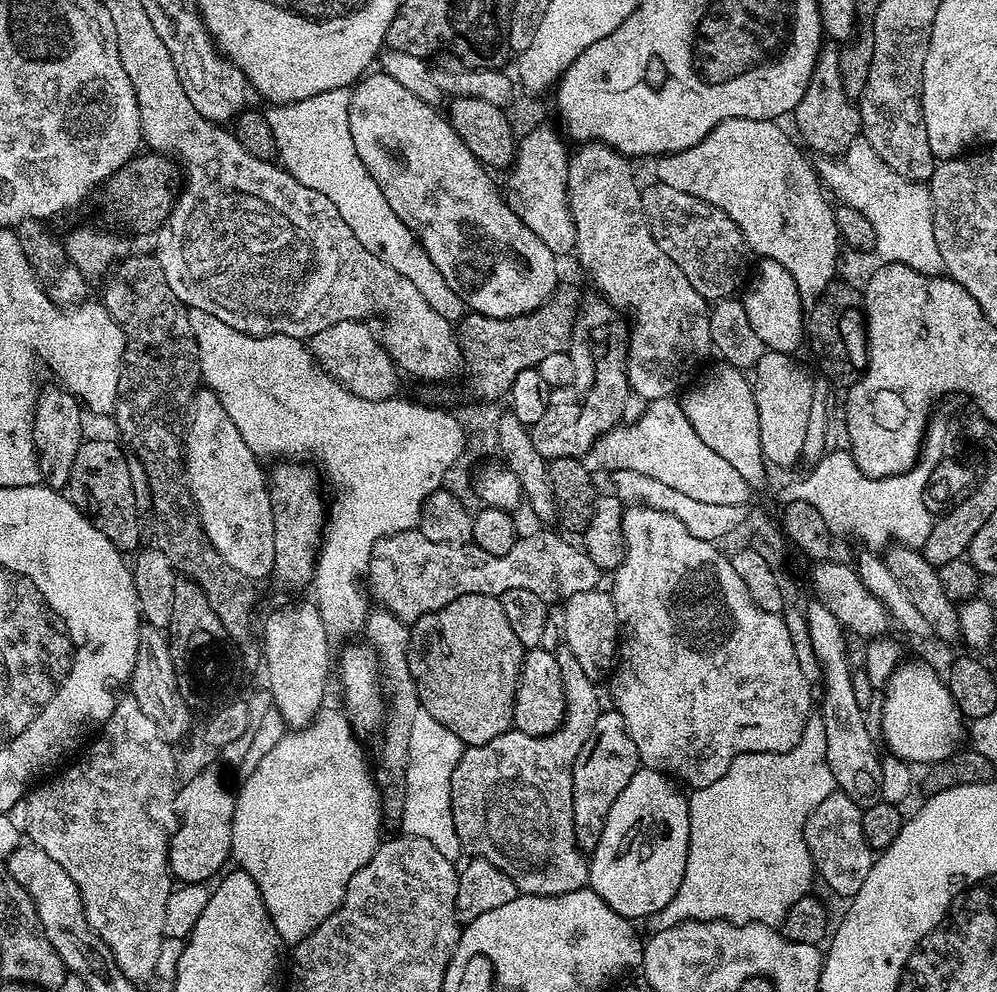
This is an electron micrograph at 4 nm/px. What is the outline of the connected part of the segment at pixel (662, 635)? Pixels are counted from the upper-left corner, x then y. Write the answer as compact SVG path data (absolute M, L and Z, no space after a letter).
M628 506L624 510L622 530L624 557L619 571L615 573L616 581L610 587L618 625L618 659L610 676L611 707L618 714L622 714L626 730L630 738L634 738L634 746L638 746L641 765L662 772L681 785L689 784L689 789L695 790L710 786L710 782L718 782L718 778L722 778L722 774L730 770L734 758L738 758L743 752L789 752L794 746L798 746L804 727L813 715L814 700L812 704L812 688L808 685L808 676L804 673L803 666L800 665L792 632L783 620L785 617L759 608L754 598L750 598L746 586L742 586L742 578L738 578L731 559L727 555L723 556L715 543L694 538L674 514L663 513L662 510L647 506Z

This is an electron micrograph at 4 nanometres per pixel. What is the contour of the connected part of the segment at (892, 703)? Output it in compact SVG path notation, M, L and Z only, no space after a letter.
M905 659L899 663L883 689L884 709L880 712L880 728L884 731L887 751L911 766L937 764L961 751L966 740L966 717L958 710L958 702L950 694L945 677L920 660Z

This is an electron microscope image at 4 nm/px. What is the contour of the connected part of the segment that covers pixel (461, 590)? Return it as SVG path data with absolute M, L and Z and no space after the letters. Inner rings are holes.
M419 530L398 532L382 538L374 546L366 573L366 588L379 607L405 622L442 610L442 606L466 594L499 597L506 590L534 590L534 594L546 601L563 602L574 594L593 591L599 585L596 583L602 576L601 569L590 562L583 547L576 545L575 548L556 532L521 535L514 547L501 556L486 554L486 550L471 542L430 542Z

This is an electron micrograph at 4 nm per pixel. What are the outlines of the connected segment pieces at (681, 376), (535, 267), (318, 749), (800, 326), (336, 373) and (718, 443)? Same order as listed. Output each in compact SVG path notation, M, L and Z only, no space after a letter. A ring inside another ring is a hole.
M584 142L571 153L568 161L568 208L576 227L574 257L592 279L597 293L617 310L623 310L636 319L629 331L627 378L629 389L647 403L673 397L678 388L683 389L696 366L711 353L709 301L690 284L690 278L674 266L665 254L648 225L640 197L641 185L636 185L632 173L633 161L599 142Z
M381 70L365 75L351 89L351 94L350 114L348 115L350 138L354 138L354 150L358 150L358 158L362 158L362 162L366 166L366 170L370 170L374 182L378 182L382 194L386 194L386 202L390 202L390 210L394 210L394 214L398 214L398 218L402 218L404 225L420 239L420 245L424 247L426 254L430 254L430 262L434 262L434 266L438 270L442 270L442 278L446 278L446 282L460 295L465 305L478 316L514 318L527 312L533 312L538 306L545 304L552 297L552 291L556 289L558 283L558 277L556 277L557 253L552 252L550 246L546 246L546 242L542 242L542 238L538 238L538 234L534 234L534 230L530 230L530 226L526 226L526 222L522 222L522 218L518 218L518 214L504 199L498 184L492 181L493 173L481 164L478 158L474 158L474 154L470 154L470 146L466 146L466 142L462 142L462 138L458 138L458 134L452 129L452 125L448 123L447 119L435 107L422 101L417 95L406 90L405 86L401 86Z
M321 710L317 713L315 720L307 724L304 728L285 731L283 738L258 762L258 768L254 774L243 777L240 792L235 793L236 805L234 806L234 818L232 819L232 854L231 859L237 860L239 867L254 882L258 882L258 890L262 890L262 902L266 902L266 910L278 930L281 941L295 946L302 938L306 938L317 928L330 914L334 914L340 908L340 903L344 901L344 895L348 889L350 878L370 862L370 858L375 854L376 847L382 842L380 836L380 824L382 825L382 792L378 787L373 773L370 771L370 764L364 761L364 752L360 749L361 741L355 732L352 731L350 722L343 711L327 712Z
M761 259L759 263L756 273L747 277L745 292L742 292L750 326L754 326L758 338L762 338L765 349L795 353L795 348L806 340L806 305L801 302L798 286L786 266L766 259Z
M351 320L326 326L318 334L310 337L310 347L316 363L337 380L346 390L358 394L358 398L367 400L390 400L397 395L396 387L402 379L396 363L380 343L377 333L372 332L367 323Z
M726 363L709 370L692 390L685 391L686 396L681 399L683 412L693 426L698 438L710 447L724 448L728 456L732 456L732 448L759 448L758 408L756 408L755 394L751 381L741 369Z

